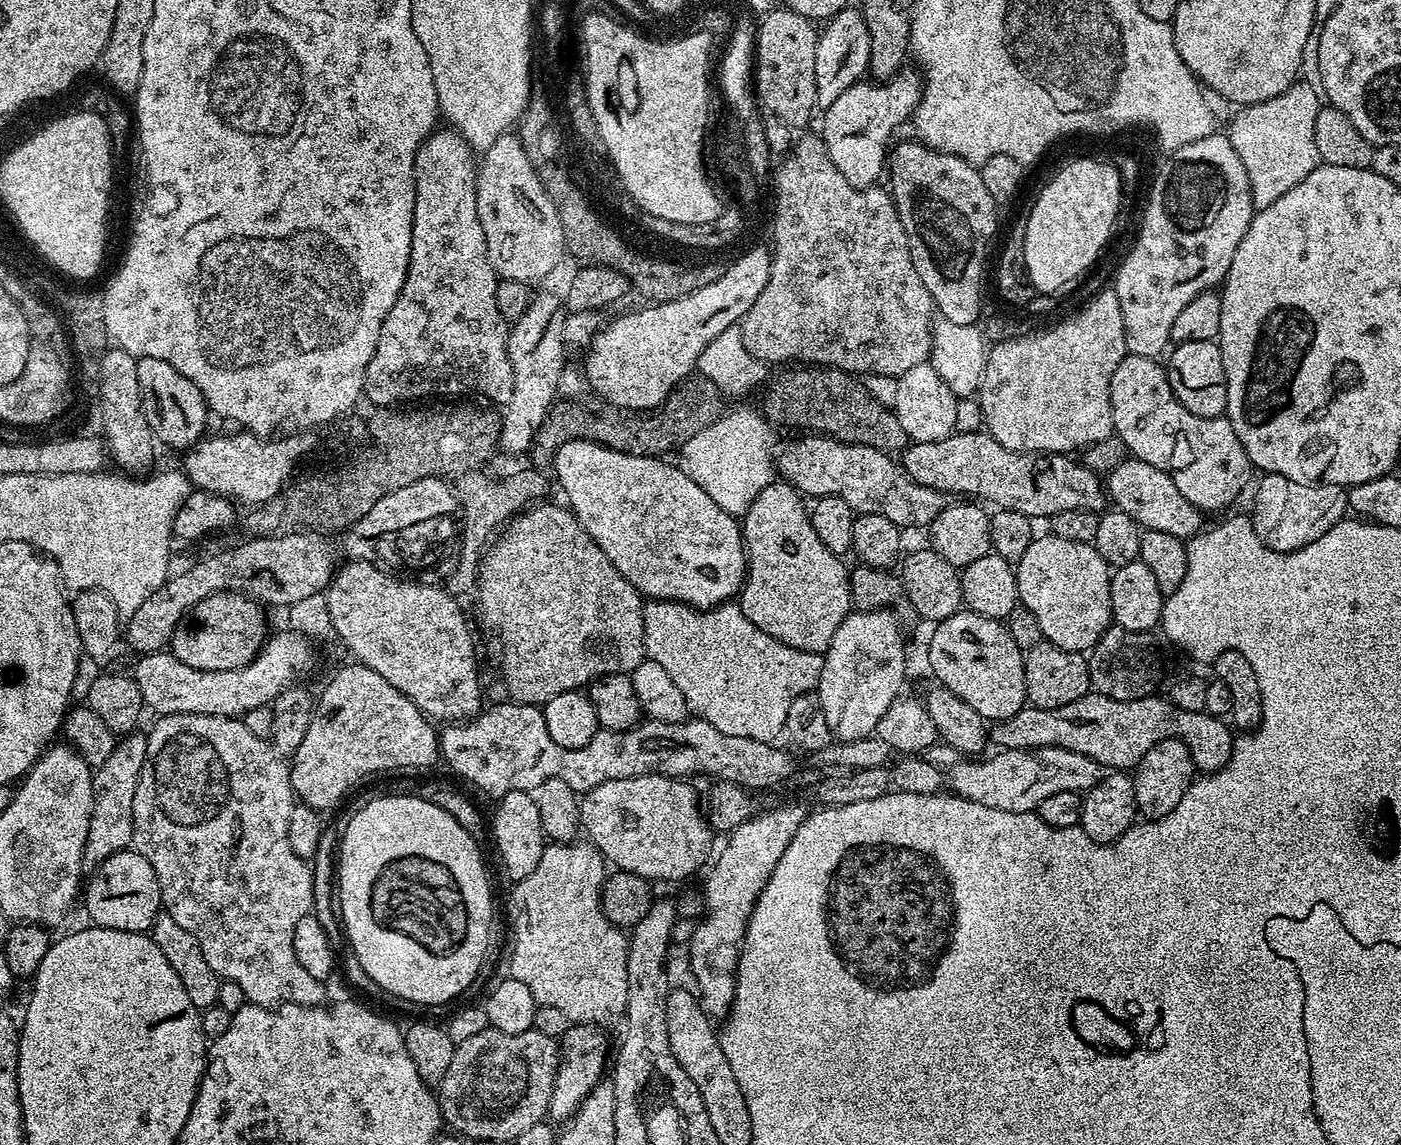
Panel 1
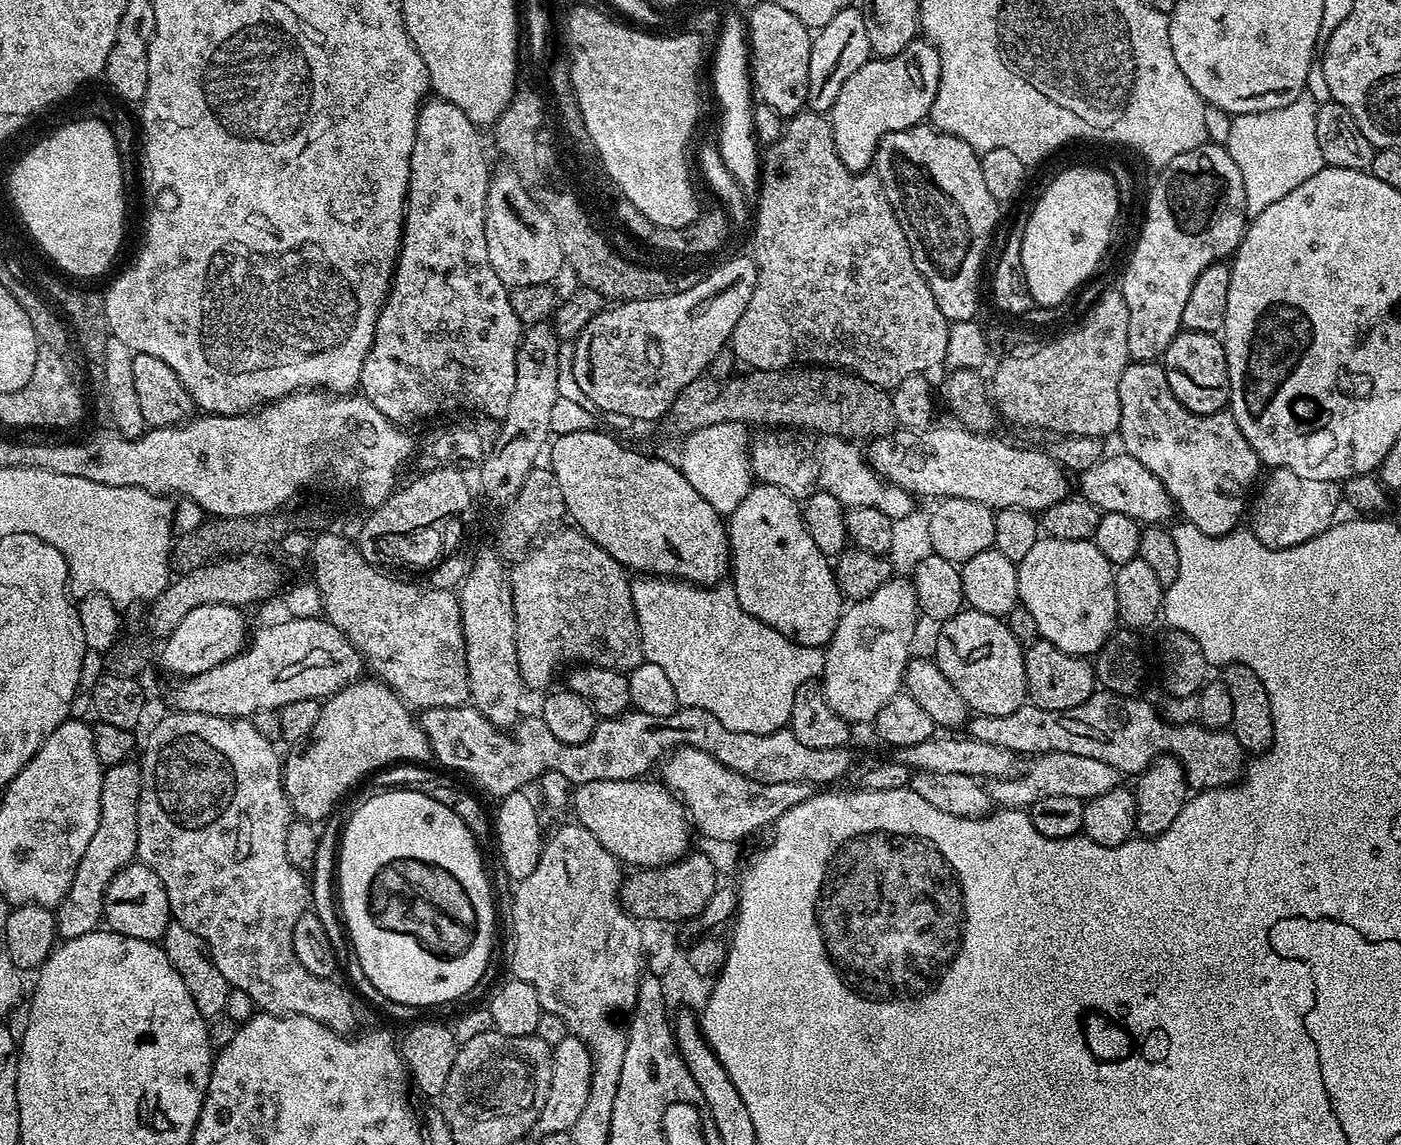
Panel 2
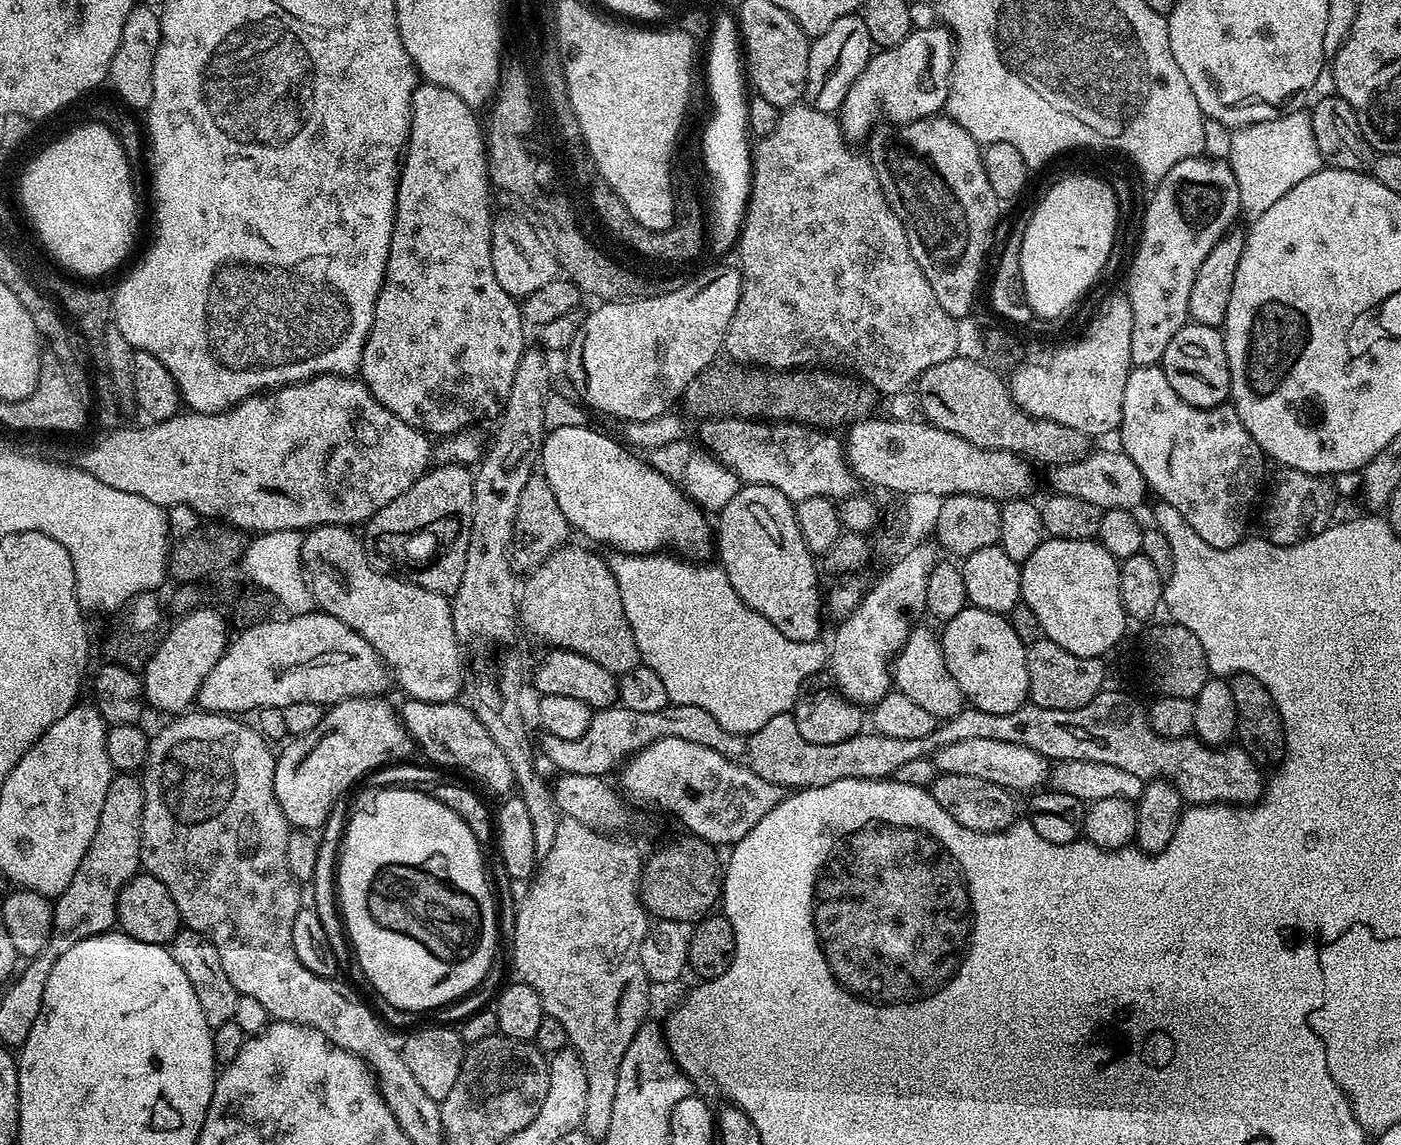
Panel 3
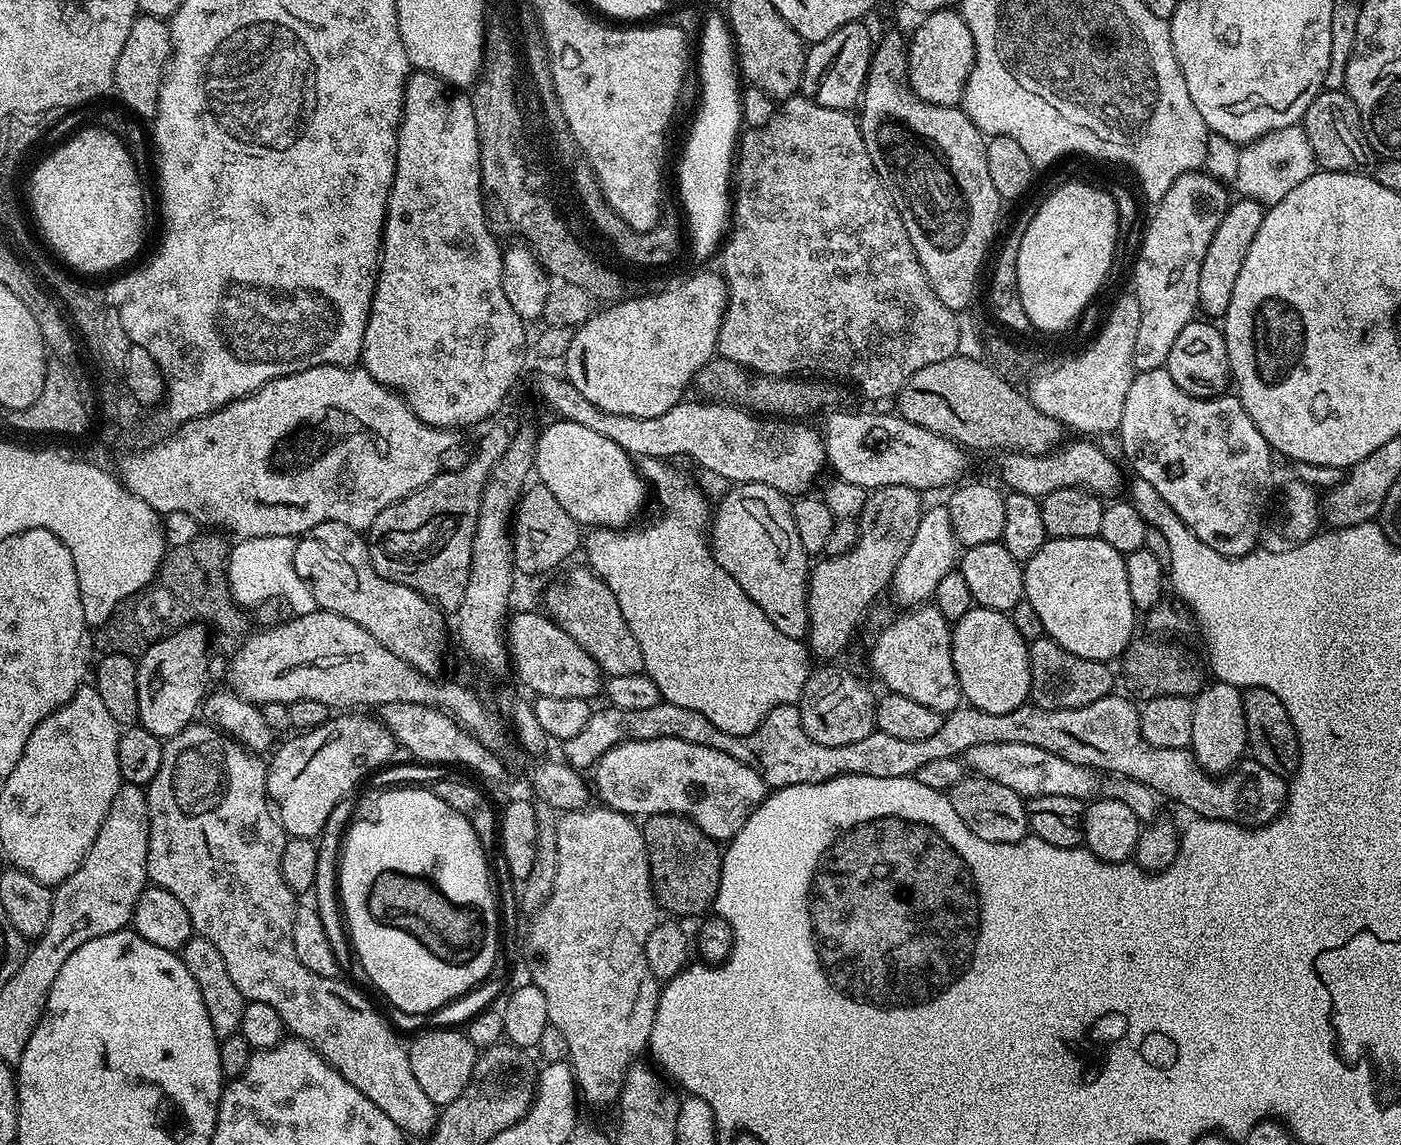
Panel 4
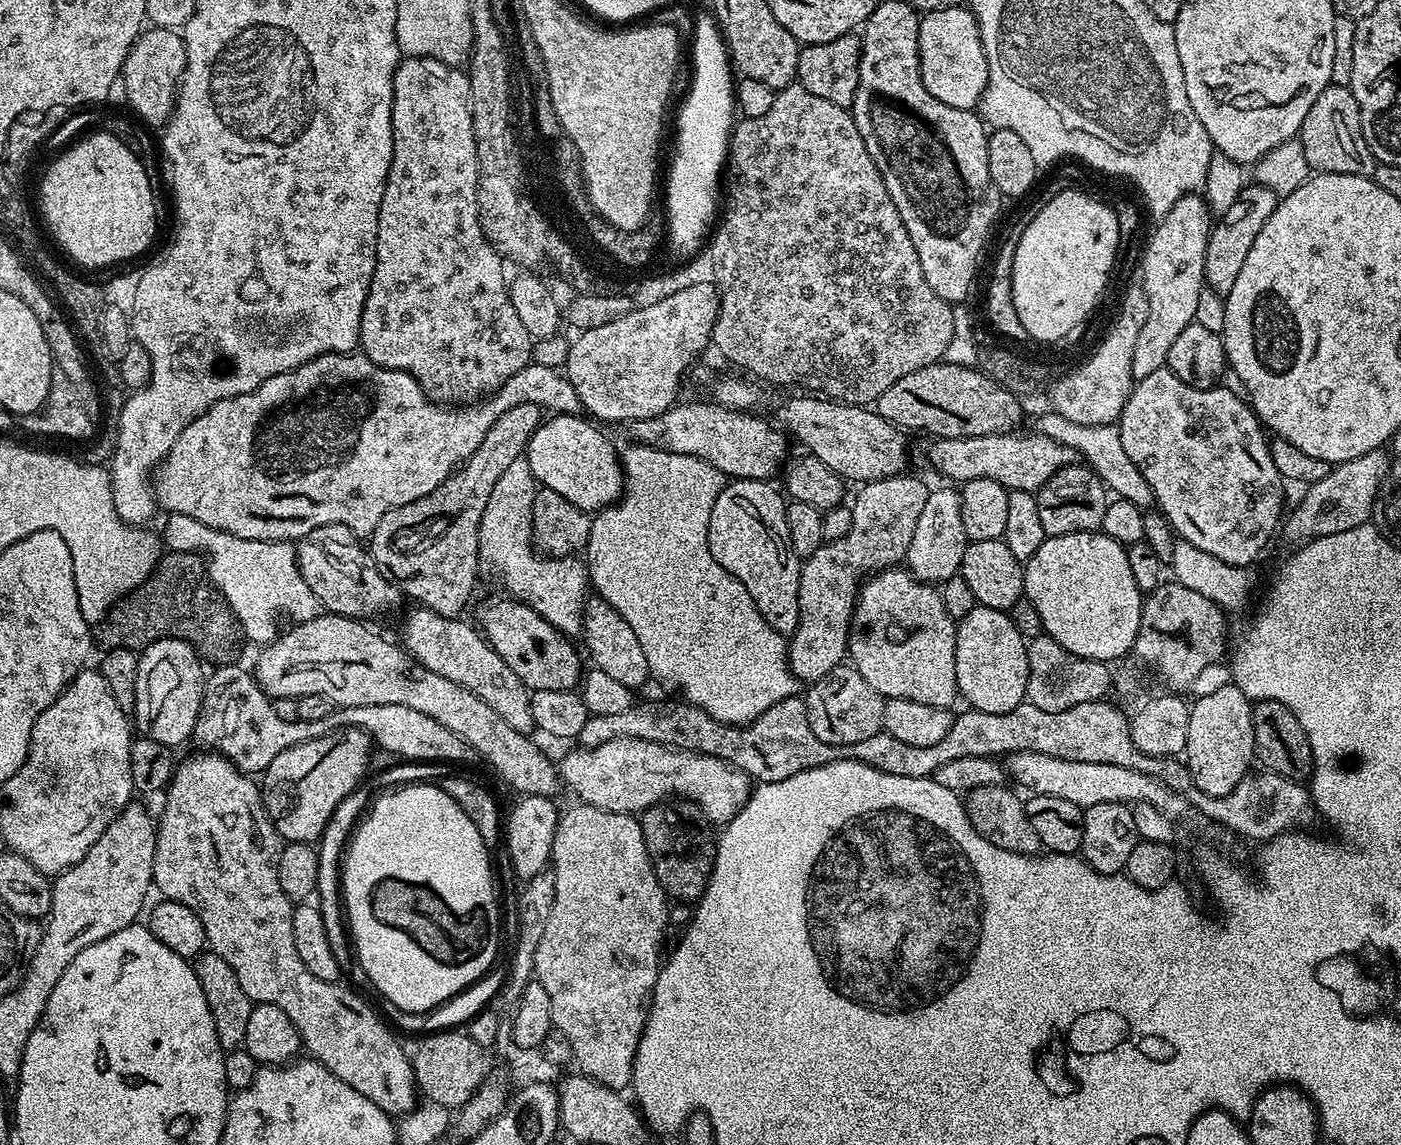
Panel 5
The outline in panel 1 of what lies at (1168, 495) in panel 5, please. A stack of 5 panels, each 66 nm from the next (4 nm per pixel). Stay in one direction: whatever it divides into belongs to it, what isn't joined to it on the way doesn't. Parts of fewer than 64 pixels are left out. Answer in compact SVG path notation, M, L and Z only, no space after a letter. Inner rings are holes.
M1129 354L1114 370L1114 378L1110 378L1110 410L1115 435L1135 459L1170 474L1178 494L1201 513L1220 512L1243 494L1248 479L1254 475L1252 463L1227 415L1202 418L1190 414L1178 402L1167 371L1156 363L1153 357Z

